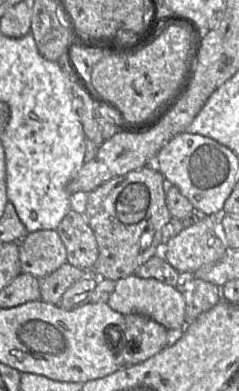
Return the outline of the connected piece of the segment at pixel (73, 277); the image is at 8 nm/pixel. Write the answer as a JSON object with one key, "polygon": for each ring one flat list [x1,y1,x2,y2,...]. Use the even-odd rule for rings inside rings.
{"polygon":[[68,262,50,275,40,278,39,287,41,300,53,305,59,305,63,294,76,282,89,275,91,271,83,271]]}

